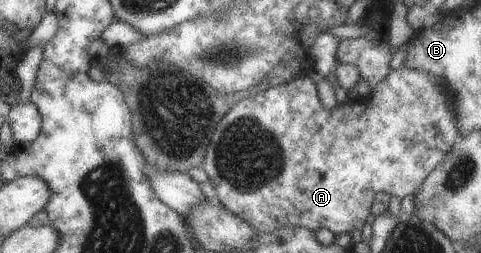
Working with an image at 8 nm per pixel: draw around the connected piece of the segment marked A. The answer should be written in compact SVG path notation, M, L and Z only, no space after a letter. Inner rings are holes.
M398 66L396 70L389 70L388 74L378 84L375 84L370 93L362 100L348 100L336 103L333 108L324 108L316 95L315 82L308 76L292 77L288 82L274 87L265 87L257 90L256 94L247 96L234 103L222 115L218 124L214 127L210 140L205 148L205 153L200 162L200 168L206 173L207 180L214 190L214 201L222 204L227 211L234 216L247 222L254 230L260 232L274 232L280 226L295 226L307 228L315 232L319 228L330 230L335 236L338 234L349 234L352 230L360 230L364 223L369 221L370 204L374 194L386 192L390 196L404 198L414 194L422 180L434 170L434 167L442 160L443 156L450 150L454 141L458 139L458 122L454 120L454 104L451 103L448 94L442 90L438 80L418 68L406 68Z

